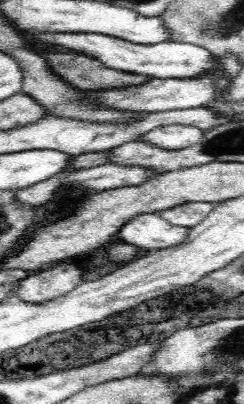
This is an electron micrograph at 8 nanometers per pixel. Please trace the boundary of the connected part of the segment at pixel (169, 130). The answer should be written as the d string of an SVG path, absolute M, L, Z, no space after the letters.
M167 125L154 128L143 135L143 141L163 149L177 150L197 144L203 136L203 130L183 125Z

